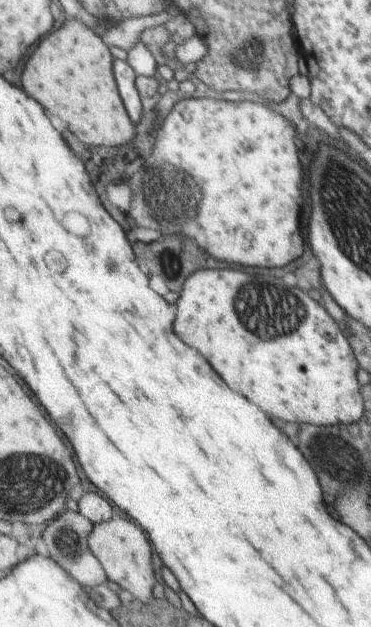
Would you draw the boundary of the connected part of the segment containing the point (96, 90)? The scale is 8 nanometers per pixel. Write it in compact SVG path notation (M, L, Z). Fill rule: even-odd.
M68 18L56 32L52 32L36 48L36 52L32 54L32 58L24 68L22 84L24 84L24 90L42 104L42 108L58 116L64 124L67 124L71 135L76 134L84 144L110 147L122 147L128 144L130 148L130 144L136 142L135 124L122 98L114 72L114 61L115 58L110 54L109 46L104 44L100 36L96 36L86 23Z

